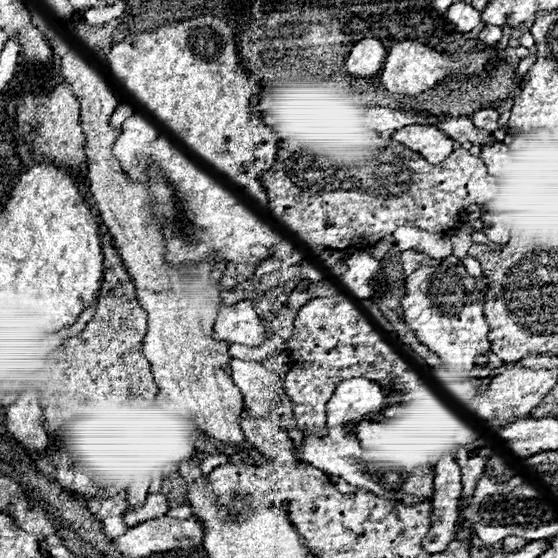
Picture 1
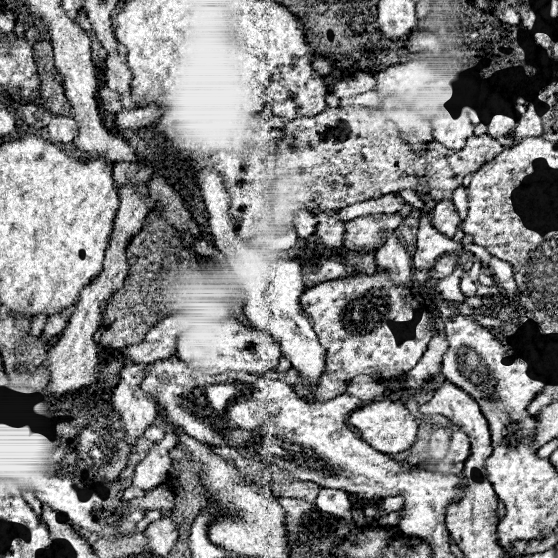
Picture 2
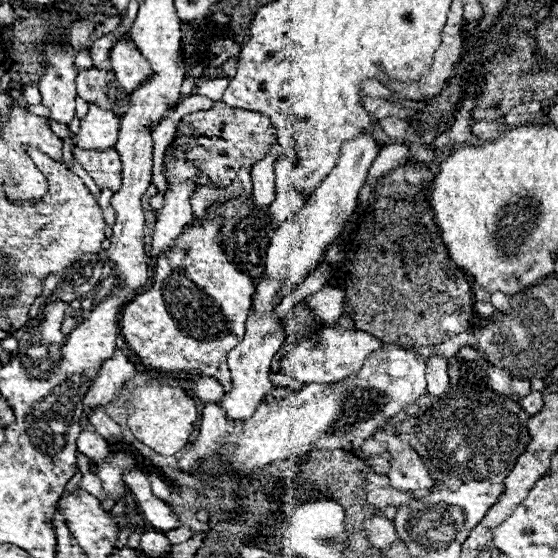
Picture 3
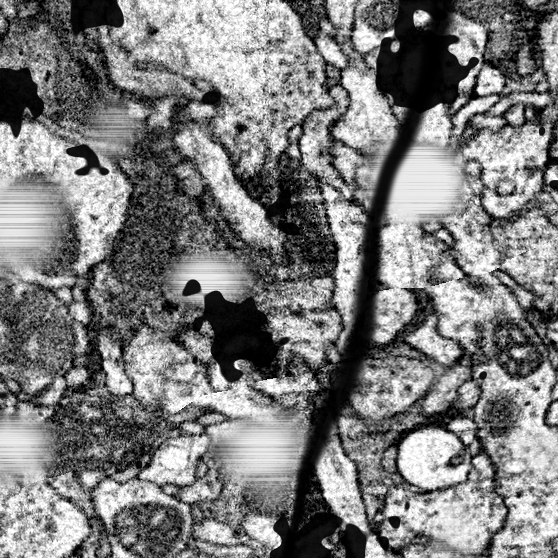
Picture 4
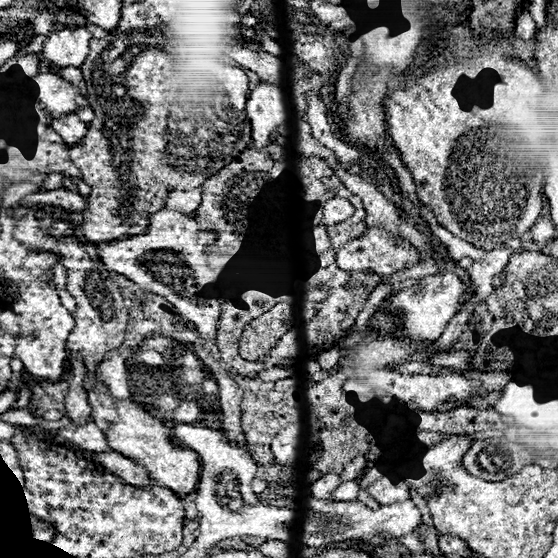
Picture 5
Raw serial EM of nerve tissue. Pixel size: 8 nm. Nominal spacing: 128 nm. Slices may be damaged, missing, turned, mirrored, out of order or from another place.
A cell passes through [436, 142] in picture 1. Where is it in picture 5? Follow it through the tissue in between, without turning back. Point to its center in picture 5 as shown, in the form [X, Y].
[60, 98]

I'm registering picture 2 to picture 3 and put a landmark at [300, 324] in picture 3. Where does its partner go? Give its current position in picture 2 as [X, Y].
[257, 324]

